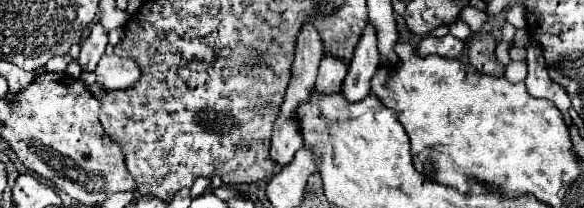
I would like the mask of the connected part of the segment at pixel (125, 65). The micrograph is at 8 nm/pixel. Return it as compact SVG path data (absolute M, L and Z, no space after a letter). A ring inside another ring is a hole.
M103 55L95 69L97 83L105 89L125 89L133 85L141 73L133 59L123 59L117 55Z

